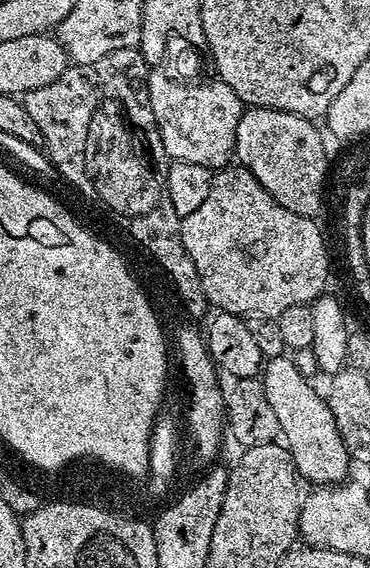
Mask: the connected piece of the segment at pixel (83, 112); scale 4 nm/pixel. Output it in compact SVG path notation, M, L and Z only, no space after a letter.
M140 48L111 51L111 55L103 55L90 65L70 64L63 75L55 79L55 83L47 83L47 87L35 87L35 91L24 93L25 113L31 115L45 141L48 137L57 137L57 141L61 141L61 117L69 121L69 117L77 113L73 121L83 121L89 117L89 107L83 107L83 103L93 103L93 99L107 101L113 97L129 97L129 101L137 101L141 93L149 93L150 72L151 66L145 62Z

